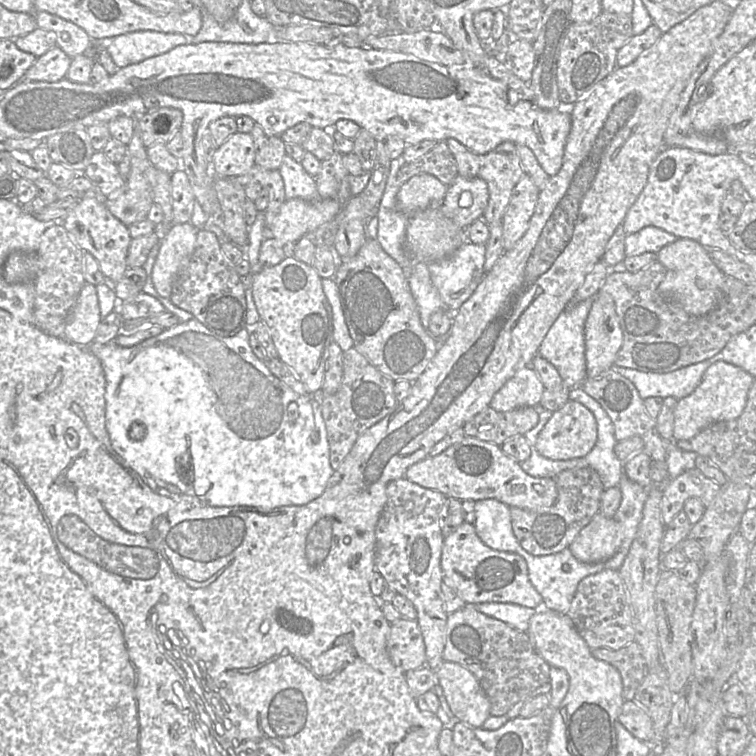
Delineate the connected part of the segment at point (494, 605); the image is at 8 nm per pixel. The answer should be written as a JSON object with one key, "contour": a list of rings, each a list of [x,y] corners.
{"contour":[[[485,602],[477,604],[466,604],[466,605],[471,605],[472,608],[474,608],[476,611],[485,614],[487,616],[490,616],[492,618],[501,620],[507,623],[508,625],[512,626],[513,628],[526,633],[529,626],[529,620],[536,613],[535,608],[528,608],[513,603]]]}

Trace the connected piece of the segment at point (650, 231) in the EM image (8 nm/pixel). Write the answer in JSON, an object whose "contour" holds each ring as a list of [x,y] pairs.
{"contour":[[[648,226],[625,237],[625,255],[637,256],[645,252],[657,253],[664,246],[677,241],[675,235],[660,228]]]}

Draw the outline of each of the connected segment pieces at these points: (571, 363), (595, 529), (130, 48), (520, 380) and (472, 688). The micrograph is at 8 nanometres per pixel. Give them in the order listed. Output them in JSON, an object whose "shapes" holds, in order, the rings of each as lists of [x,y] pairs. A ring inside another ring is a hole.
{"shapes":[[[[574,298],[553,323],[538,350],[538,356],[549,361],[557,369],[564,387],[568,390],[581,385],[587,375],[584,328],[592,303],[593,299],[577,301]]],[[[597,514],[579,532],[569,549],[584,563],[604,561],[618,551],[622,539],[622,526],[613,518]]],[[[152,30],[129,32],[100,40],[93,40],[98,50],[106,51],[118,68],[139,63],[187,43],[181,33]]],[[[528,366],[517,372],[495,393],[489,406],[498,412],[536,407],[544,391],[536,371]]],[[[444,661],[436,671],[438,686],[452,716],[481,728],[490,715],[490,702],[476,677],[461,665]]]]}

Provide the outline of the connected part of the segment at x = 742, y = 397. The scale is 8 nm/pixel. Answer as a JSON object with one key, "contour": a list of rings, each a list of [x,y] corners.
{"contour":[[[718,361],[704,373],[701,382],[688,396],[678,399],[674,408],[673,440],[690,440],[706,427],[739,417],[746,405],[754,377],[733,364]]]}

